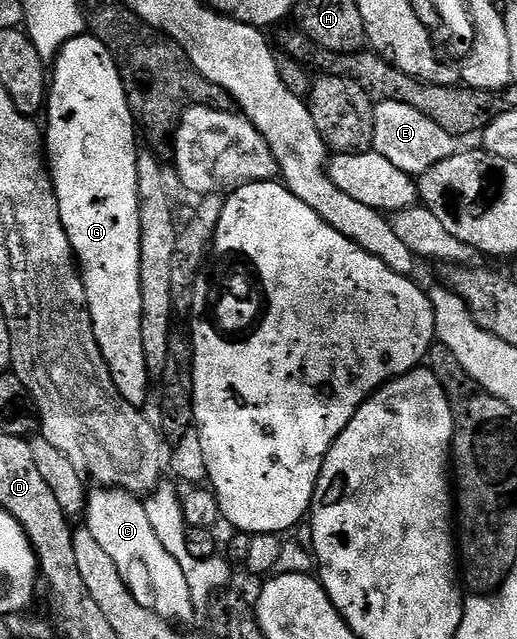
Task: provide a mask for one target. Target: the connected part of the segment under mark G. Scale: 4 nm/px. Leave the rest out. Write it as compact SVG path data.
M83 34L72 38L60 49L58 57L52 62L45 116L44 151L60 206L60 222L64 222L70 249L82 273L86 305L92 318L96 342L100 346L100 354L104 354L104 362L108 362L116 390L120 390L129 404L142 408L150 396L152 377L144 362L144 342L140 338L140 210L136 190L139 133L128 106L120 70L104 42L95 36Z

